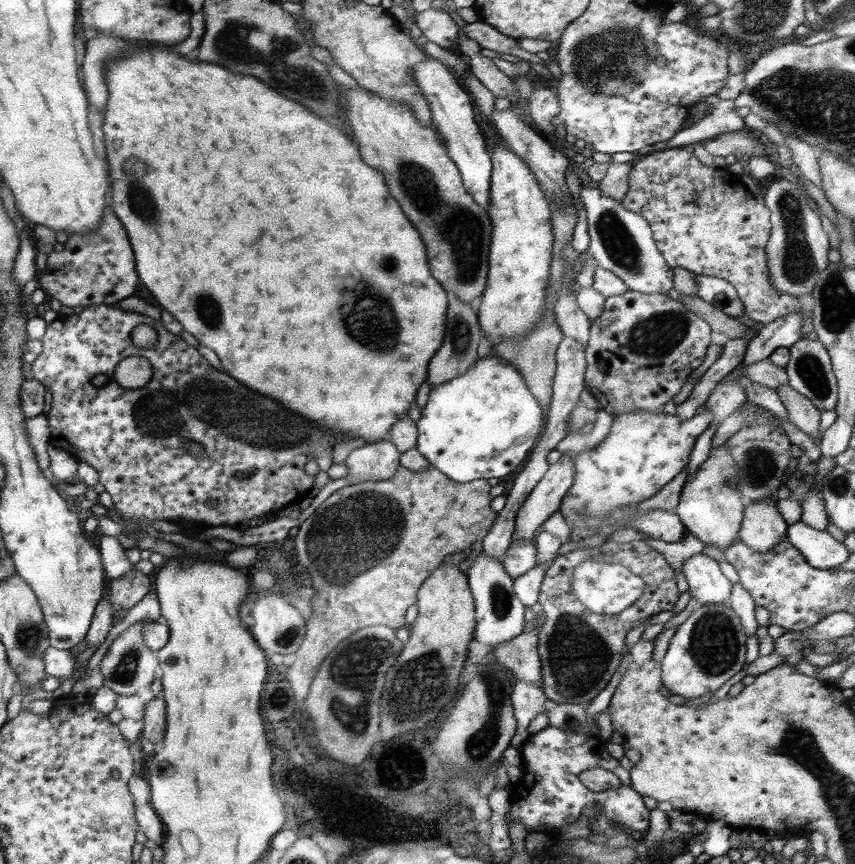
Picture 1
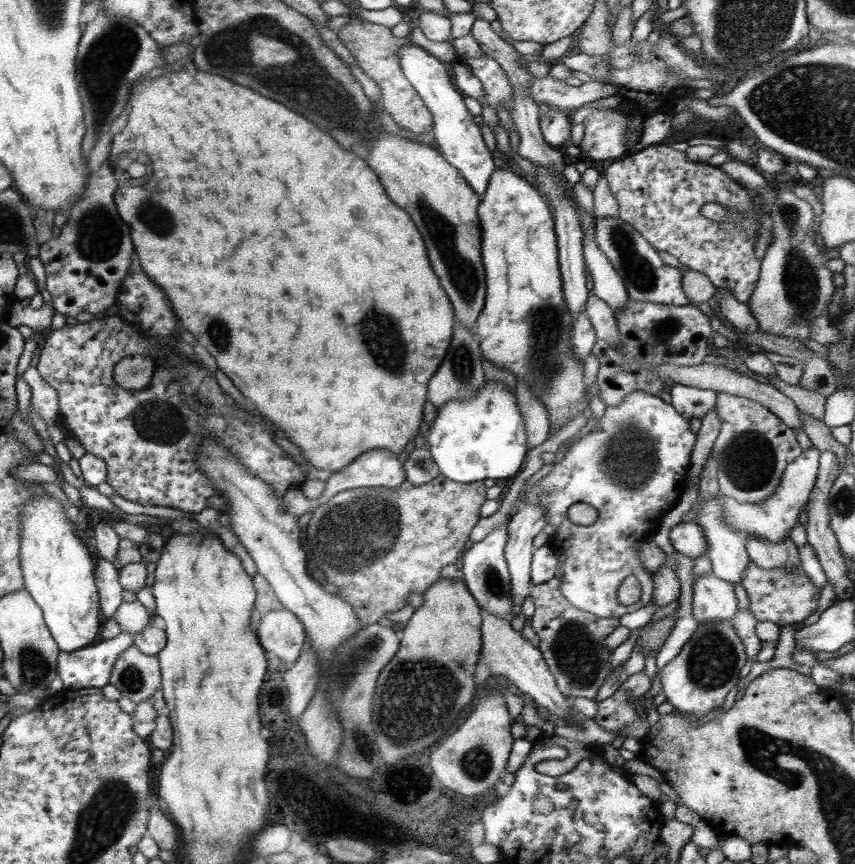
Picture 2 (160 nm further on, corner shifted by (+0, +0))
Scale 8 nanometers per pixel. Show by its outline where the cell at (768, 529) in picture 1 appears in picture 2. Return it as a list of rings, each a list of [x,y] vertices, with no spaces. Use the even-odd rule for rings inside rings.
[[[748,535],[746,536],[746,550],[749,560],[764,570],[785,568],[788,572],[795,572],[797,566],[801,565],[797,546],[790,537],[786,537],[780,543],[772,543],[756,535]]]

